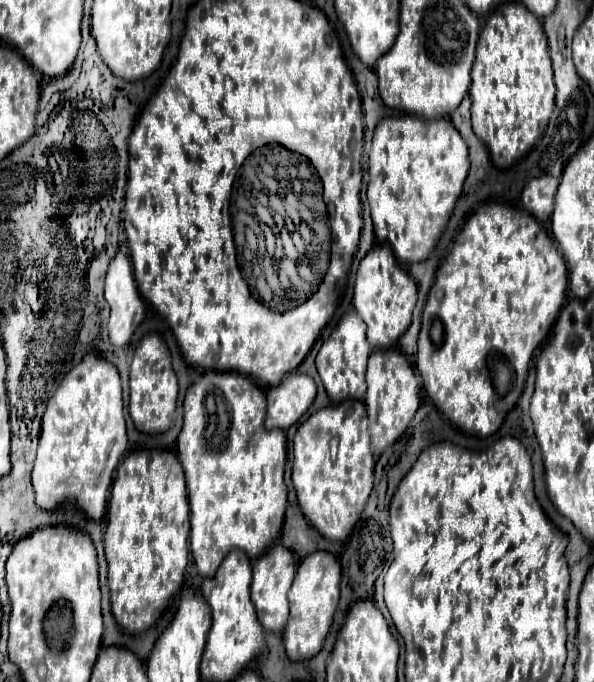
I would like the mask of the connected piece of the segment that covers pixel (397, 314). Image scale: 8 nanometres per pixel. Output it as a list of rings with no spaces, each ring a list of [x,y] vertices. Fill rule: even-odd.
[[[376,244],[368,256],[360,262],[354,284],[354,310],[366,324],[366,340],[374,350],[392,348],[412,322],[412,310],[416,306],[416,284],[410,274],[398,266],[390,246]]]

